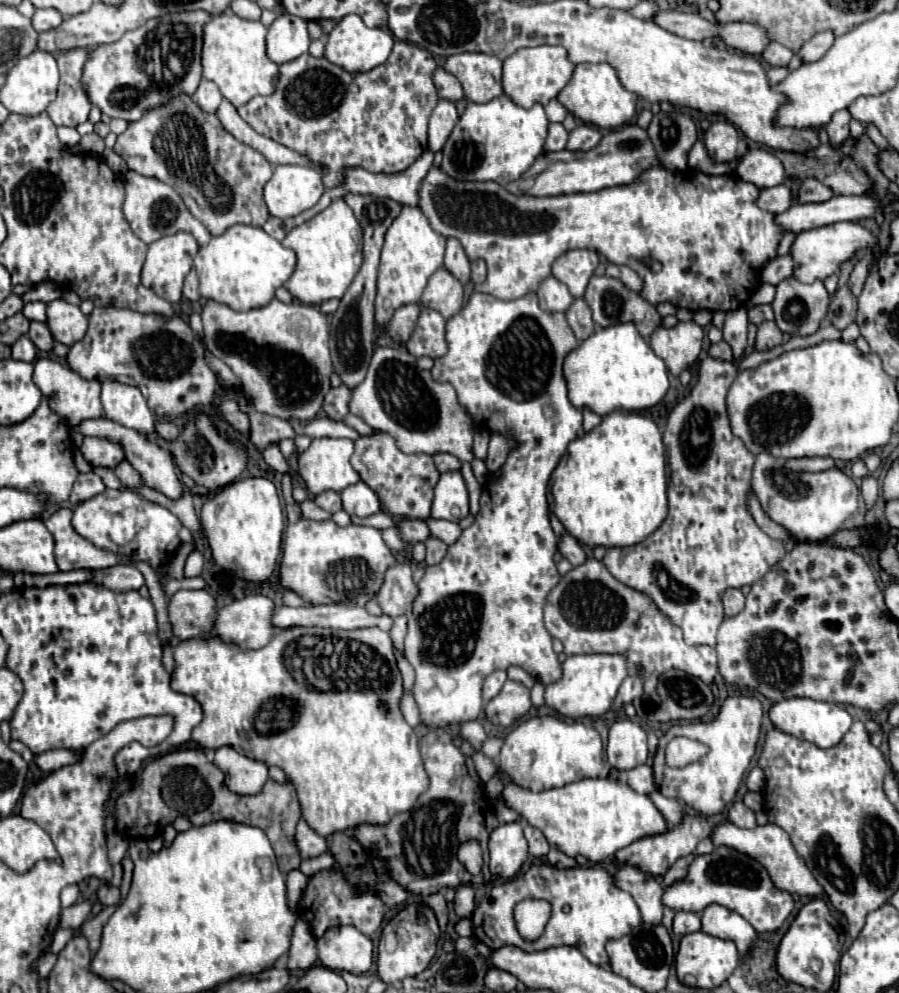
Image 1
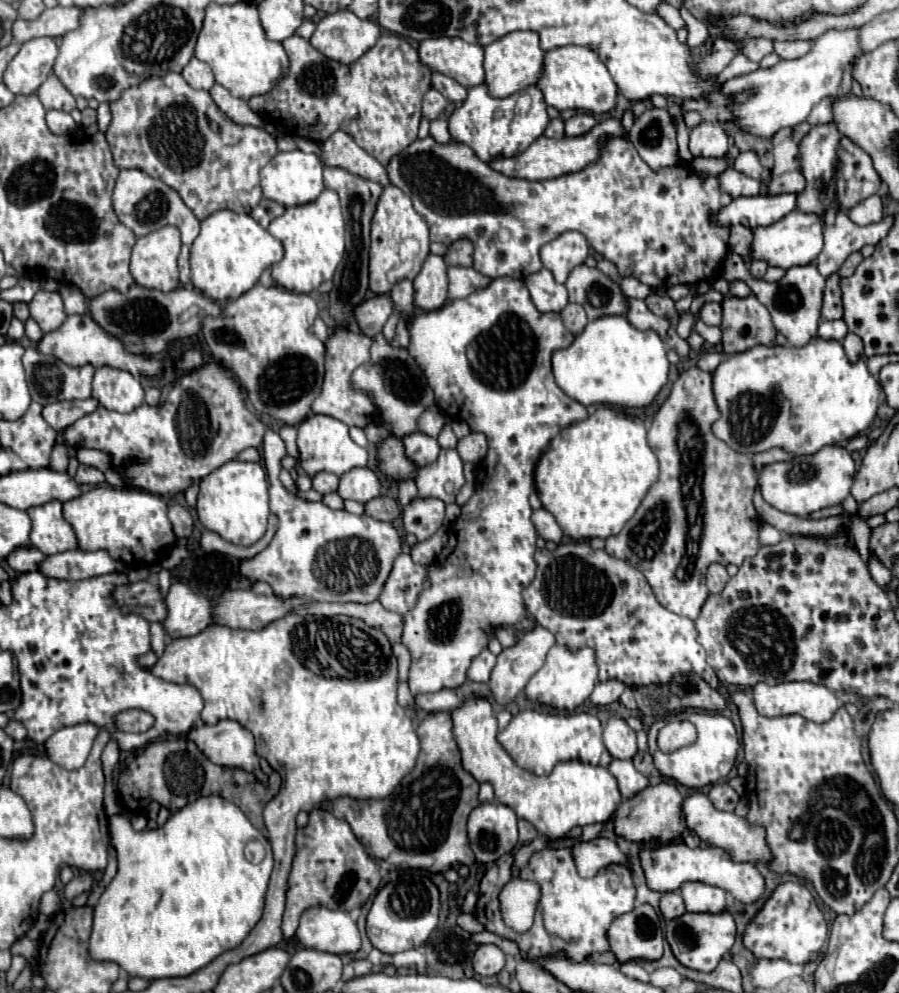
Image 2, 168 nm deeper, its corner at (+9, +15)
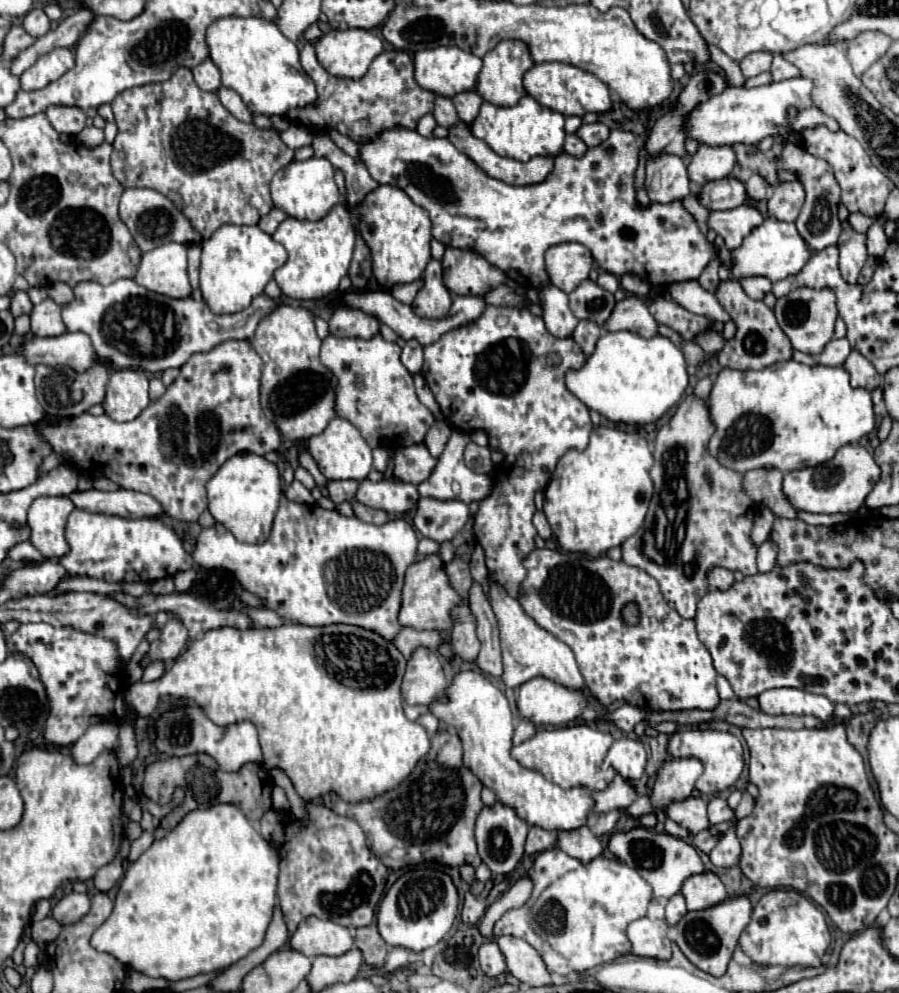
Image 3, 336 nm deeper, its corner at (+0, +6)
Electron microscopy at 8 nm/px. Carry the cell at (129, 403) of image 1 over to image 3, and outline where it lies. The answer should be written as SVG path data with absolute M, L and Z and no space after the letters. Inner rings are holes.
M114 370L110 374L102 406L112 420L134 420L148 404L148 378L144 374L138 370Z

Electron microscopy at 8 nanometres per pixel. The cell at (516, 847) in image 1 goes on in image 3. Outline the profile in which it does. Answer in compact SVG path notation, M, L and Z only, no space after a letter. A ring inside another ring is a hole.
M496 802L494 806L484 806L484 810L480 812L480 816L476 820L476 844L478 844L478 854L480 854L482 862L490 868L492 874L506 876L518 866L518 862L522 860L522 854L524 854L526 834L528 834L526 822L520 820L512 808L500 804L500 802Z

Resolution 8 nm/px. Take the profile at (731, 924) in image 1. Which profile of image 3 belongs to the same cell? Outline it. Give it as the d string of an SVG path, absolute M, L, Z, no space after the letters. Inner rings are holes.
M712 872L696 874L694 878L688 878L682 886L682 896L686 898L690 912L706 910L728 900L728 892L724 884Z

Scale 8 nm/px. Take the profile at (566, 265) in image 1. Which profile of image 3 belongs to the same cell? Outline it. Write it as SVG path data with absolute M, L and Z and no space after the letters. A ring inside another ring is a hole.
M576 242L556 244L546 250L546 270L550 274L550 282L566 294L570 294L578 282L588 278L592 262L590 250Z

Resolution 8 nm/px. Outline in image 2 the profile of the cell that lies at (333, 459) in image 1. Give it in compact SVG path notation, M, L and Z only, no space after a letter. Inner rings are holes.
M309 415L299 427L299 437L297 437L297 445L299 445L299 465L305 469L305 473L309 477L321 473L321 471L329 471L335 475L343 475L355 467L365 467L367 465L367 449L359 447L351 437L349 437L349 427L341 421L337 421L335 417L329 415Z

